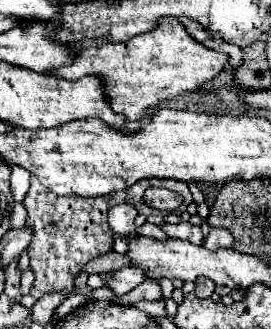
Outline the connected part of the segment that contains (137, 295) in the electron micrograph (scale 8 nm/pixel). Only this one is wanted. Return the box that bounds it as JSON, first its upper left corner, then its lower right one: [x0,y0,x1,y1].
[120,281,164,305]

